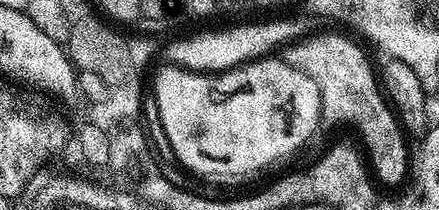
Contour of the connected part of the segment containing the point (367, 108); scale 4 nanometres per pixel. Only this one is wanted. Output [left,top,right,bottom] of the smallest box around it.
[282,32,410,186]

